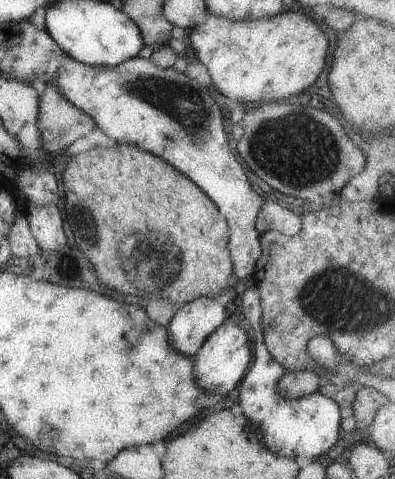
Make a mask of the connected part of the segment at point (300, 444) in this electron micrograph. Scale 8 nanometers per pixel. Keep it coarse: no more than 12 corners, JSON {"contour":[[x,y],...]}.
{"contour":[[239,287],[254,360],[240,406],[266,450],[316,460],[338,440],[339,406],[284,399],[284,368],[261,334],[257,288]]}

